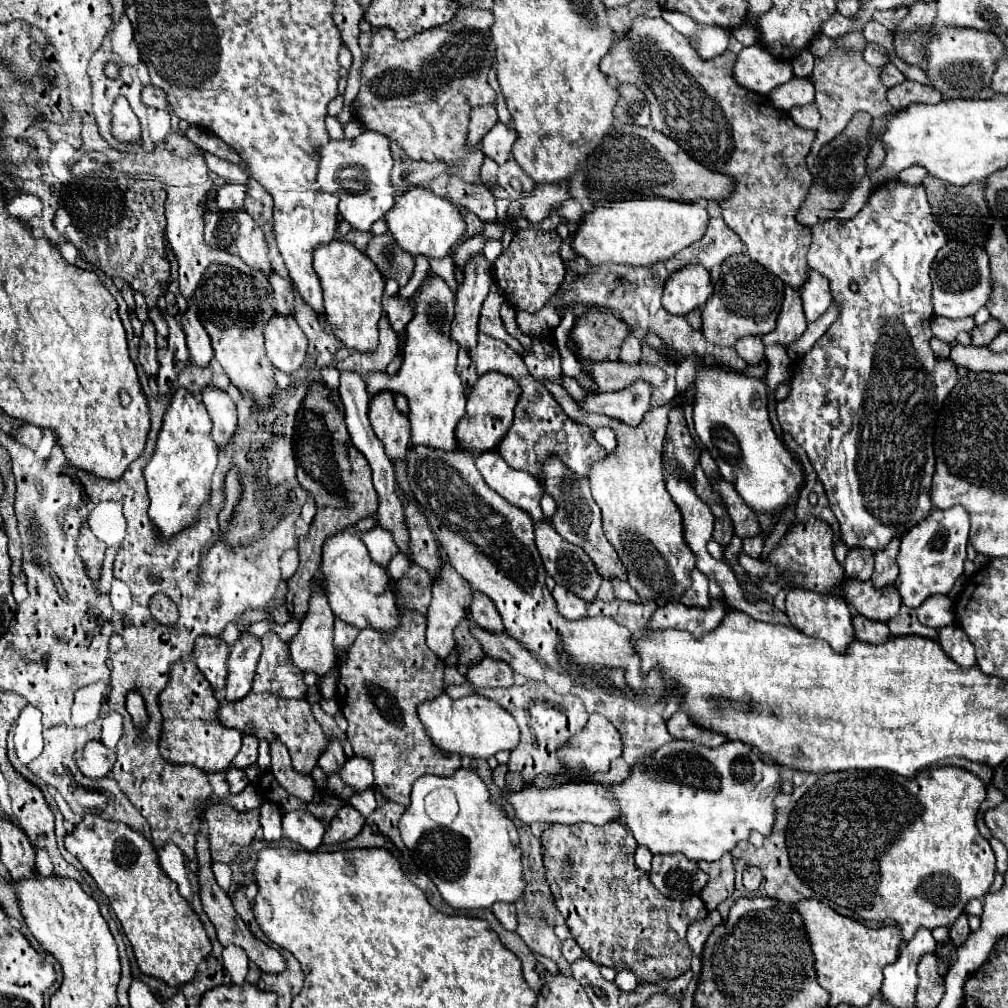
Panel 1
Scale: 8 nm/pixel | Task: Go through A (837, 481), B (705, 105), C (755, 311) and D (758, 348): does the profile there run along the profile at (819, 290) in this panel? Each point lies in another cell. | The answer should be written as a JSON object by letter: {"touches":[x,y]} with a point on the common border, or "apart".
{"A":{"touches":[825,279]},"B":{"touches":[806,278]},"C":"apart","D":"apart"}

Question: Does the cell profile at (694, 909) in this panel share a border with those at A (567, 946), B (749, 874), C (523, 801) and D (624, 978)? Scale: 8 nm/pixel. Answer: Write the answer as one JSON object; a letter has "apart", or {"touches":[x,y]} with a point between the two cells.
{"A":{"touches":[578,946]},"B":"apart","C":{"touches":[601,825]},"D":{"touches":[632,972]}}

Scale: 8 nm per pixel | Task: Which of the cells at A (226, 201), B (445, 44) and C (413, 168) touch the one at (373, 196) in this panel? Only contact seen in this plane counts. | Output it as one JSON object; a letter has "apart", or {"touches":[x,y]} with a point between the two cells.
{"A":"apart","B":{"touches":[380,132]},"C":{"touches":[392,166]}}

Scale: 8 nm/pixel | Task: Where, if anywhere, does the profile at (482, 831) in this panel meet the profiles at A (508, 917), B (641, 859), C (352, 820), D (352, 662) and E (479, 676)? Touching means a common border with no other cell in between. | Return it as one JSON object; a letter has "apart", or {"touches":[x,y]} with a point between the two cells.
{"A":{"touches":[501,901]},"B":"apart","C":"apart","D":{"touches":[427,774]},"E":"apart"}

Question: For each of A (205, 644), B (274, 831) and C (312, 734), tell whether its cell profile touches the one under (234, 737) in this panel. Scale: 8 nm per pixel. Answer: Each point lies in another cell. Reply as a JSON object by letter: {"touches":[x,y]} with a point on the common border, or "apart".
{"A":{"touches":[205,678]},"B":"apart","C":{"touches":[223,724]}}

